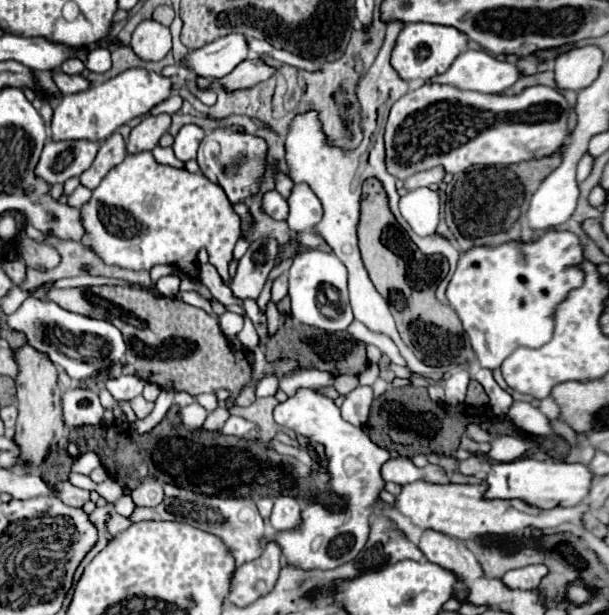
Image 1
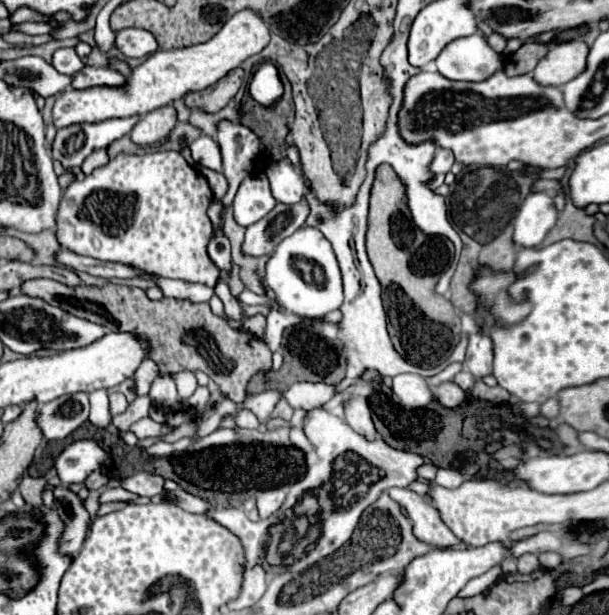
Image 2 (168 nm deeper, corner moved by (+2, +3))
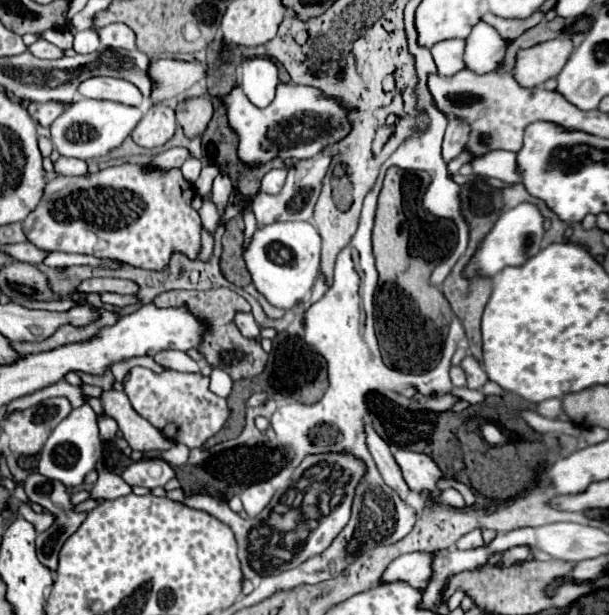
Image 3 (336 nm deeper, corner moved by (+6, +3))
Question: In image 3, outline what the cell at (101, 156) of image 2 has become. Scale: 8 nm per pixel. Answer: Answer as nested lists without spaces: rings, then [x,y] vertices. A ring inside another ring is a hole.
[[[59,157],[59,161],[55,163],[55,173],[59,173],[59,175],[85,175],[87,163],[81,159]]]

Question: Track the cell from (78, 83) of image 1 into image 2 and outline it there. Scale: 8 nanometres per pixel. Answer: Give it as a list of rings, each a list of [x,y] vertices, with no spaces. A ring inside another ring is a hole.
[[[85,67],[73,75],[73,89],[89,89],[89,87],[123,87],[127,79],[105,67]]]

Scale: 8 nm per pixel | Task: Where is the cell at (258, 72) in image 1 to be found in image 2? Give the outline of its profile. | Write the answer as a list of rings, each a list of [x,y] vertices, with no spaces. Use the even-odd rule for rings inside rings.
[[[243,69],[229,71],[221,81],[199,93],[199,107],[207,113],[221,111],[229,103],[229,99],[235,97],[241,83],[243,83]]]

